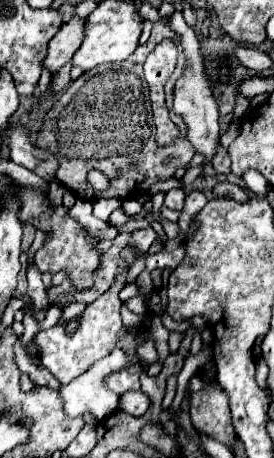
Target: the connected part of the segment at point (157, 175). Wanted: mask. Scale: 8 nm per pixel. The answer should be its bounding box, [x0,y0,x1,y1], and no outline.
[36,20,194,198]

